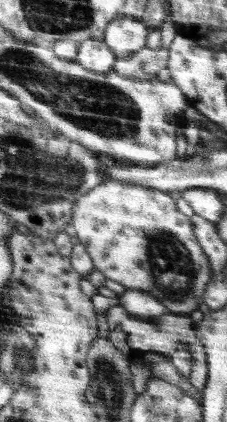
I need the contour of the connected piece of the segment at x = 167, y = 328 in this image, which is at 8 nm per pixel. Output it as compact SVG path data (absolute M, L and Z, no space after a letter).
M113 306L106 314L107 324L109 325L109 341L127 357L132 364L144 364L152 366L155 362L166 362L171 360L171 355L177 350L179 344L186 344L189 347L193 367L191 368L190 382L193 388L201 394L205 389L206 382L209 380L209 364L203 344L197 340L194 322L187 316L166 313L151 320L135 317L123 306Z

